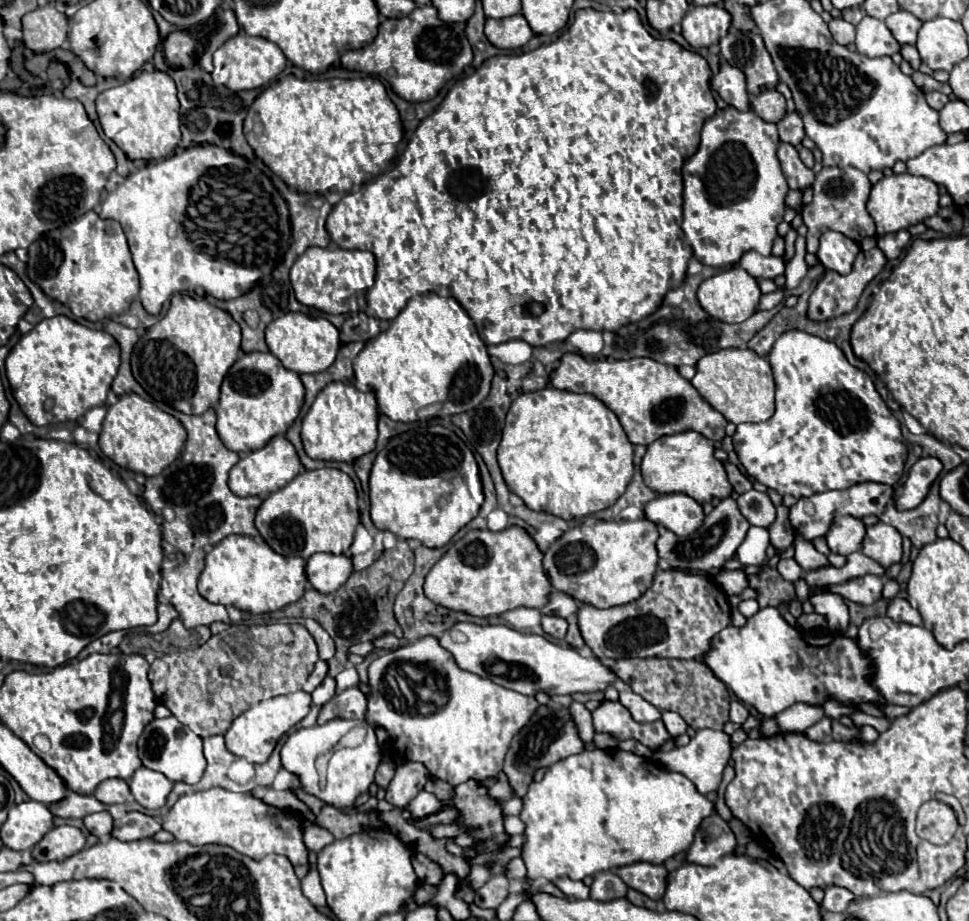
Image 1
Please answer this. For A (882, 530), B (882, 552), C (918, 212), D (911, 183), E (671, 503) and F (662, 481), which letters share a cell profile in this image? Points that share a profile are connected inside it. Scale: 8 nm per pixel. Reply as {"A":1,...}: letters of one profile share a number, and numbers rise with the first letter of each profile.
{"A":1,"B":1,"C":2,"D":2,"E":3,"F":4}

